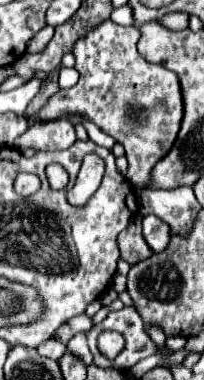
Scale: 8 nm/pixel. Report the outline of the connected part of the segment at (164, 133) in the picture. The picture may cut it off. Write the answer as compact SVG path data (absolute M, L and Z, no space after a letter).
M106 19L100 23L100 27L88 31L88 35L78 39L76 47L72 49L80 73L78 83L52 95L42 111L30 121L30 125L38 119L58 119L66 113L86 115L102 131L124 145L130 165L126 179L134 187L144 189L150 185L152 167L170 151L172 143L176 141L184 115L184 101L178 75L162 65L146 61L136 49L138 39L140 31L136 27L122 27L112 19Z

